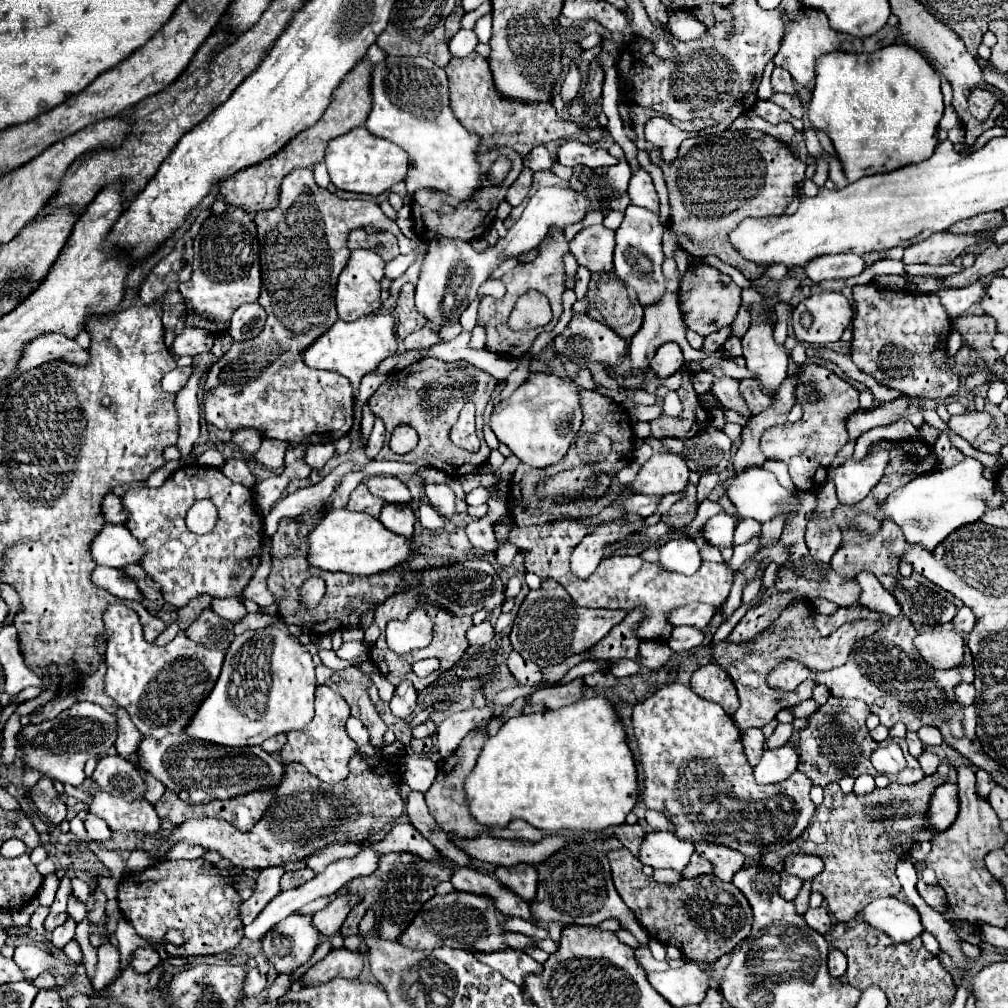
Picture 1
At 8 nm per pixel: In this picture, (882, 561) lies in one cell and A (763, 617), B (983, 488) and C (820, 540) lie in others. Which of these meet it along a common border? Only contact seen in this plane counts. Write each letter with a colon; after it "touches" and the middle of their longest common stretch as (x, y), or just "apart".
A: touches (840, 575)
B: touches (880, 528)
C: touches (837, 549)

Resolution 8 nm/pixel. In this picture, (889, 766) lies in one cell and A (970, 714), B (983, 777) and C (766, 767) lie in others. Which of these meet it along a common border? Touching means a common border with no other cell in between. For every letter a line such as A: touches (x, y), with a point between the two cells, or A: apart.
A: apart
B: apart
C: apart

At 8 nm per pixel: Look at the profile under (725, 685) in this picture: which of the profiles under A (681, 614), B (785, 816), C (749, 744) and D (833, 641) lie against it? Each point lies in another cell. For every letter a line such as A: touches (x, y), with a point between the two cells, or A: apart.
A: apart
B: touches (710, 700)
C: apart
D: touches (732, 683)

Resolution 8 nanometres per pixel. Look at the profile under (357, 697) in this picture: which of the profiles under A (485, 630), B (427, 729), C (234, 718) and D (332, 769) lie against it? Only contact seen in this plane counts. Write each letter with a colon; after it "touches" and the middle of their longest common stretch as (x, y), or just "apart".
A: apart
B: apart
C: touches (315, 675)
D: touches (344, 701)

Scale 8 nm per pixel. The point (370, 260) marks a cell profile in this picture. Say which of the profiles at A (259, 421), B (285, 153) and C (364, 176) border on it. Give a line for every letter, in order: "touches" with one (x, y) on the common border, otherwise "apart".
A: touches (336, 284)
B: apart
C: apart

